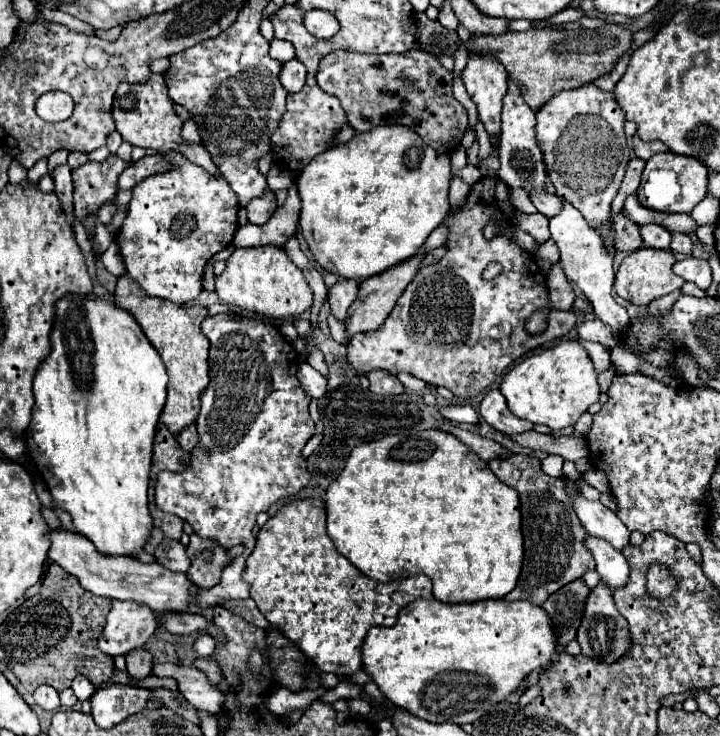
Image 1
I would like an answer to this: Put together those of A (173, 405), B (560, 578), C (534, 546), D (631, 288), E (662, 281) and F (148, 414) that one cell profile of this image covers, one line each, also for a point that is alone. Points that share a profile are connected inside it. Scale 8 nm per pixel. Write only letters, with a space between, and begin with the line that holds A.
A
B C
D E
F

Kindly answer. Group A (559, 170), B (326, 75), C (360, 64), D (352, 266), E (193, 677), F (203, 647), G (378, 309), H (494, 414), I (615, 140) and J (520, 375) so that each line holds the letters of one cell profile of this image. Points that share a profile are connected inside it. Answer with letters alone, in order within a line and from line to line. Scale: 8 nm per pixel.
A I
B C
D
E
F
G
H
J

